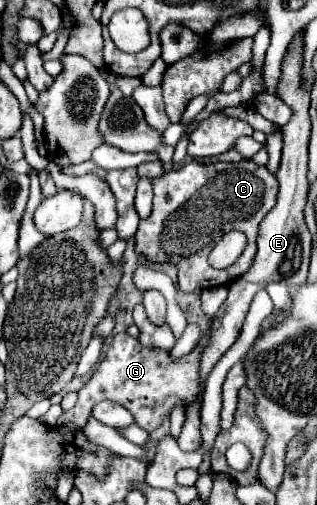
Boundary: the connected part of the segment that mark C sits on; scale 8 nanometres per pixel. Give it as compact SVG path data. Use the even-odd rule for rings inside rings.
M252 160L240 162L188 162L172 172L152 180L154 206L152 214L138 224L136 250L148 256L156 264L178 266L178 288L182 292L194 292L196 284L202 288L226 286L234 278L248 272L256 258L256 234L258 224L272 210L278 196L278 180L266 166L258 166ZM232 230L240 230L248 238L248 246L242 256L226 270L216 270L208 264L208 254L214 244Z

